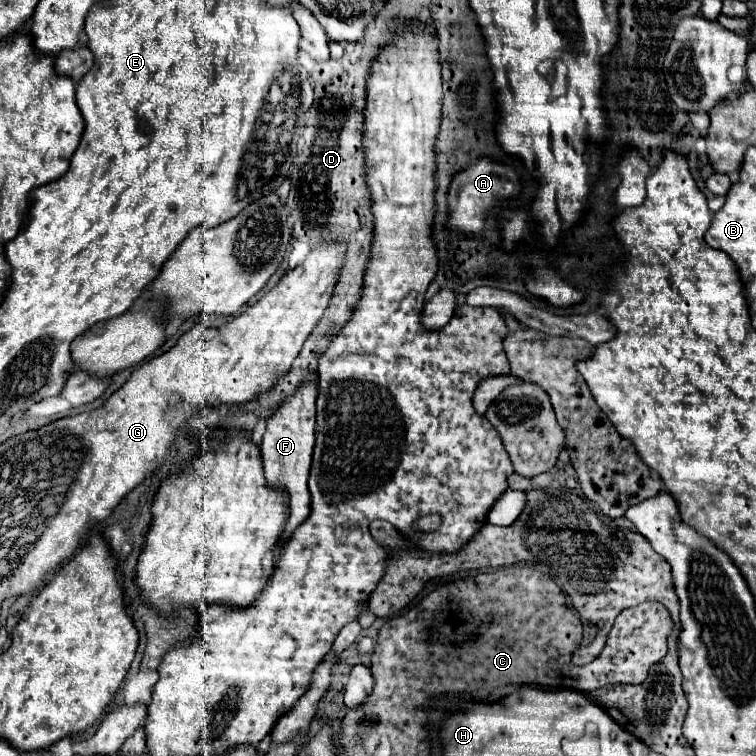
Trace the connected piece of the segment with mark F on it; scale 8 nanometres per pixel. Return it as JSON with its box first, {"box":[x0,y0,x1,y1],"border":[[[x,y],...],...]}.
{"box":[261,383,317,549],"border":[[[313,383],[301,385],[285,403],[281,403],[279,411],[267,421],[267,431],[261,445],[263,465],[265,465],[265,479],[269,487],[281,489],[289,495],[289,519],[285,523],[285,533],[279,541],[279,549],[283,549],[285,541],[293,535],[293,531],[311,515],[311,495],[307,487],[309,469],[311,469],[311,455],[315,445],[315,399],[317,387]]]}

